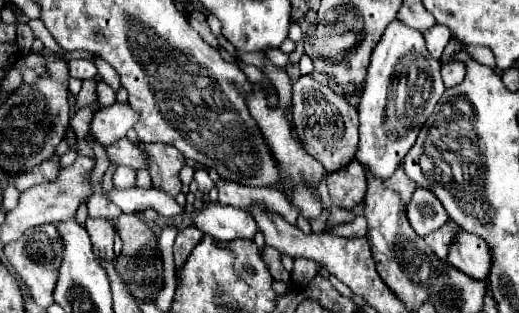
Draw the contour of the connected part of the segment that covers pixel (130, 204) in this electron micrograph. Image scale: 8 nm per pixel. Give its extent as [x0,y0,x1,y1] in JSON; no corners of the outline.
[108,186,182,216]

